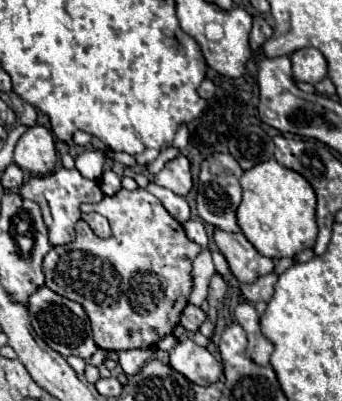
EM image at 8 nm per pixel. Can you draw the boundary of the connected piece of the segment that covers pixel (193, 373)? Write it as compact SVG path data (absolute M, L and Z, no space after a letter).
M193 339L179 341L169 351L169 365L195 385L211 385L219 381L223 373L223 365L205 347L199 347Z

